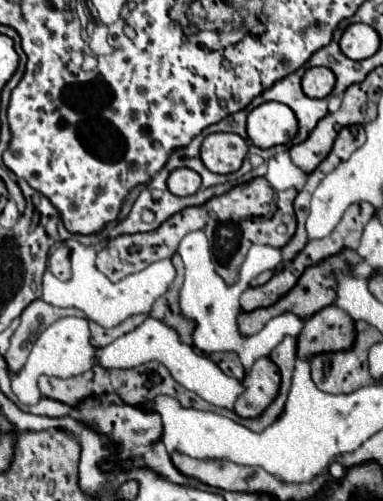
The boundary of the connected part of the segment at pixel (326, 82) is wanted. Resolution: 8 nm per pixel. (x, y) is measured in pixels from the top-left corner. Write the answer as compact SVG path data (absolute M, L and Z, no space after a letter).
M312 67L302 77L302 89L304 89L304 93L308 97L314 97L314 99L328 97L332 93L334 85L336 85L336 77L326 67Z

